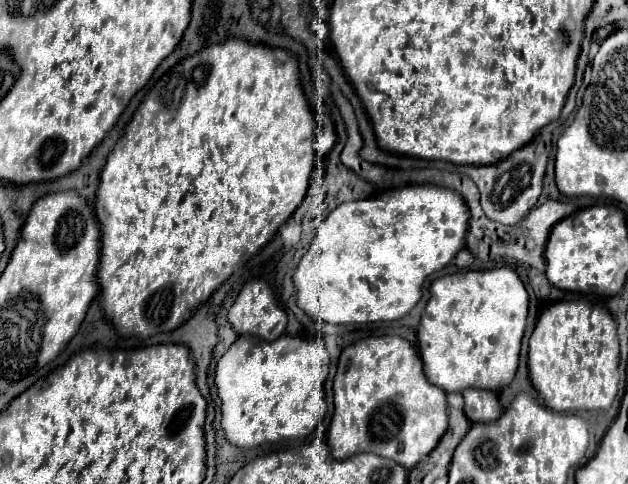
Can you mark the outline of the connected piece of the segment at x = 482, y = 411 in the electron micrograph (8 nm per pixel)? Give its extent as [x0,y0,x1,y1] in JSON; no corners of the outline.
[464,389,502,421]

